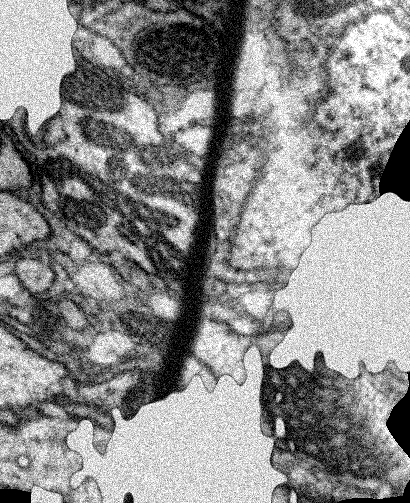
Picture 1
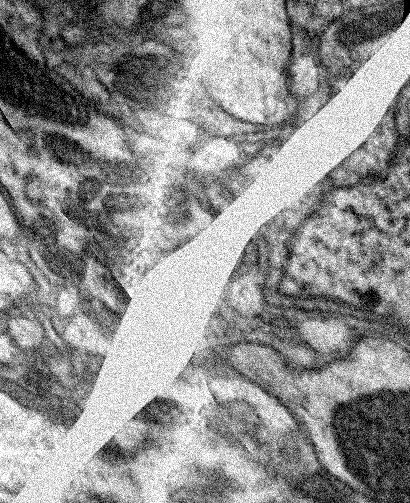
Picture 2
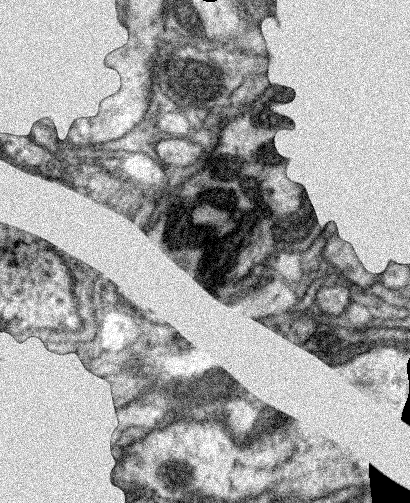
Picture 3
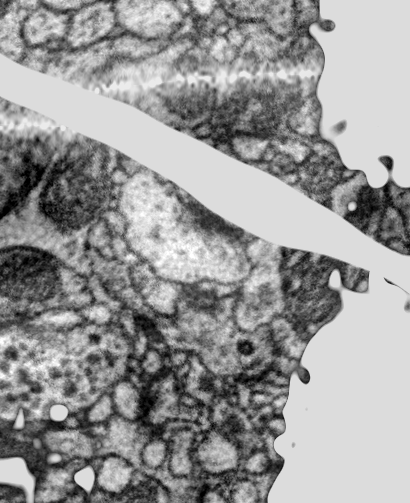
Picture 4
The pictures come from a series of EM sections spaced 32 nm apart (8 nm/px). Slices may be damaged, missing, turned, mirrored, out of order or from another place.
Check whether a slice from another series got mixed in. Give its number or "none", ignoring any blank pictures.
4

